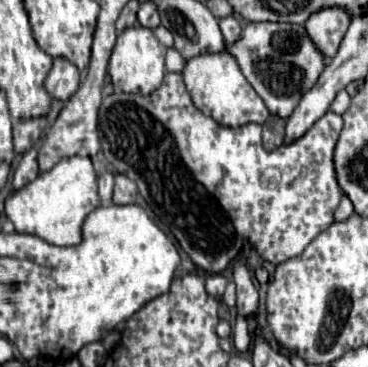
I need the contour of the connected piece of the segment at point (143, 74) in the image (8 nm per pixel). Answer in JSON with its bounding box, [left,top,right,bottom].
[107,26,167,96]

